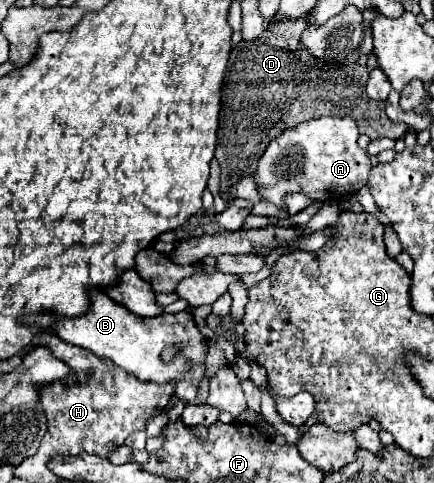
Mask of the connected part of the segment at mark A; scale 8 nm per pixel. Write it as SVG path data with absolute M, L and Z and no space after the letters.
M322 116L286 130L268 146L268 152L260 158L254 174L262 200L282 208L288 192L302 192L320 202L358 192L366 186L368 170L372 168L368 152L358 146L358 136L356 122L352 122L352 118L338 116Z

